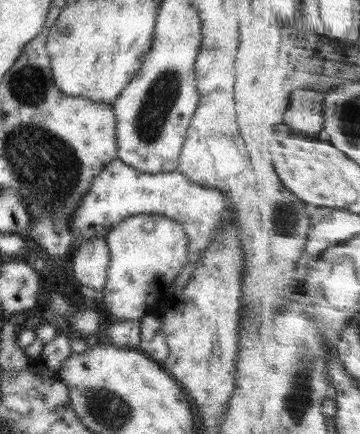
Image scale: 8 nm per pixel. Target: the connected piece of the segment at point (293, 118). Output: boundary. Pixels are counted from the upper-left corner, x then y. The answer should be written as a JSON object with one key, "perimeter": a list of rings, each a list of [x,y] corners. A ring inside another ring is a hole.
{"perimeter":[[[307,88],[297,89],[284,115],[285,128],[300,135],[317,137],[326,130],[326,93]]]}

